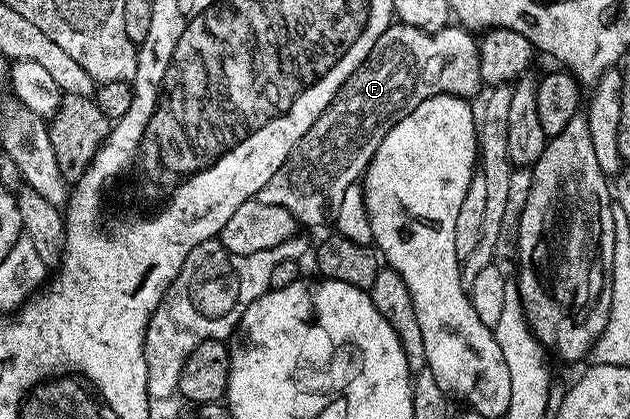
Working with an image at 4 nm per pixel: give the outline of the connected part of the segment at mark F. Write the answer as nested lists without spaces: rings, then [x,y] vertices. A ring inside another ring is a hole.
[[[399,22],[389,23],[388,29],[374,42],[374,50],[366,54],[362,66],[346,78],[346,82],[338,90],[336,97],[330,102],[324,113],[302,134],[298,146],[282,162],[278,174],[262,186],[258,199],[262,203],[270,206],[284,207],[290,212],[294,219],[301,225],[304,224],[324,224],[333,219],[338,210],[338,205],[342,202],[342,194],[350,190],[350,186],[357,183],[368,170],[368,163],[374,158],[378,146],[382,146],[382,136],[390,134],[402,118],[416,103],[423,99],[426,90],[423,86],[428,78],[425,66],[430,60],[436,59],[440,55],[440,62],[432,66],[432,88],[433,96],[463,96],[473,98],[480,92],[480,86],[485,83],[480,73],[480,48],[477,37],[469,29],[463,26],[449,26],[443,28],[435,34],[423,32],[409,24]]]

